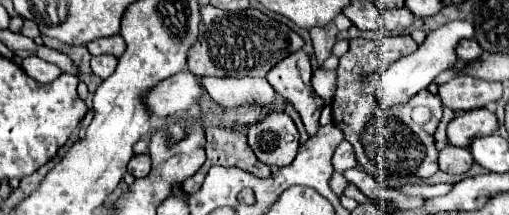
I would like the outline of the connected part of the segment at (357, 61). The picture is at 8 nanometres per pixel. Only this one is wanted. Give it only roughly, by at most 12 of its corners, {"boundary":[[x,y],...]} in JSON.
{"boundary":[[410,35],[350,41],[332,119],[360,167],[438,171],[442,103],[420,91],[384,113],[362,73],[418,49]]}

